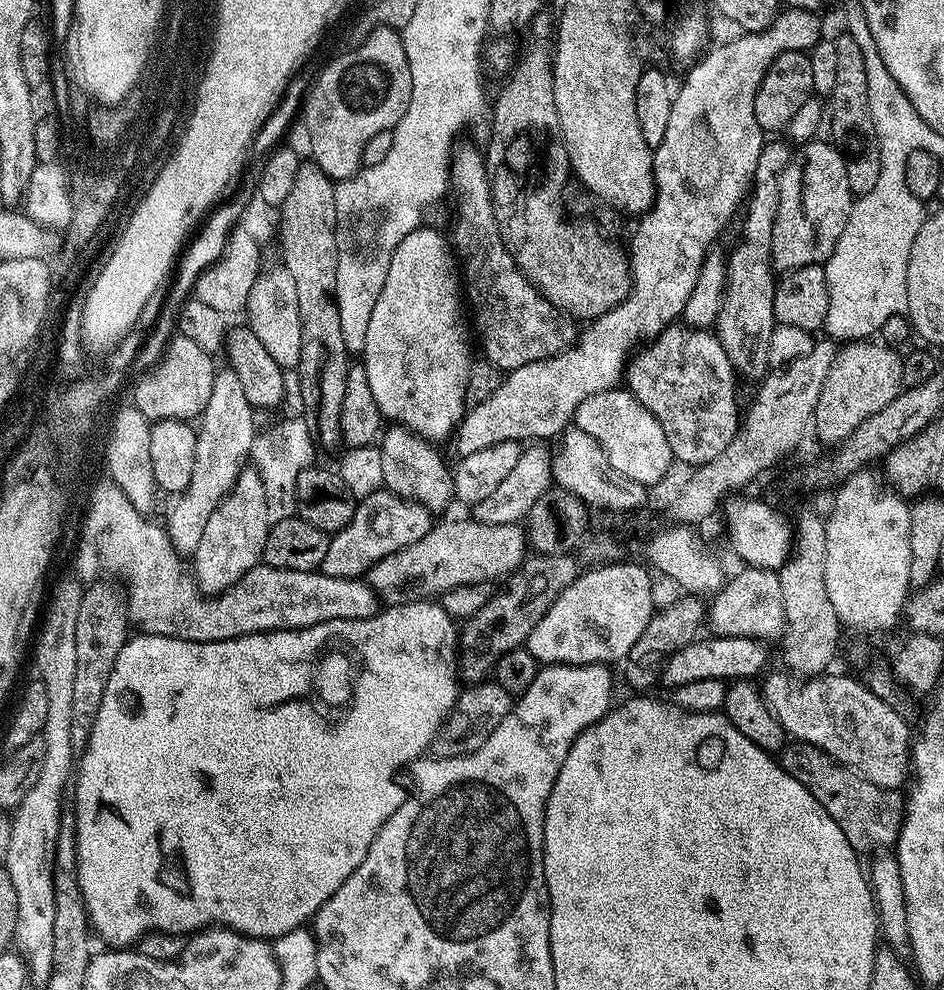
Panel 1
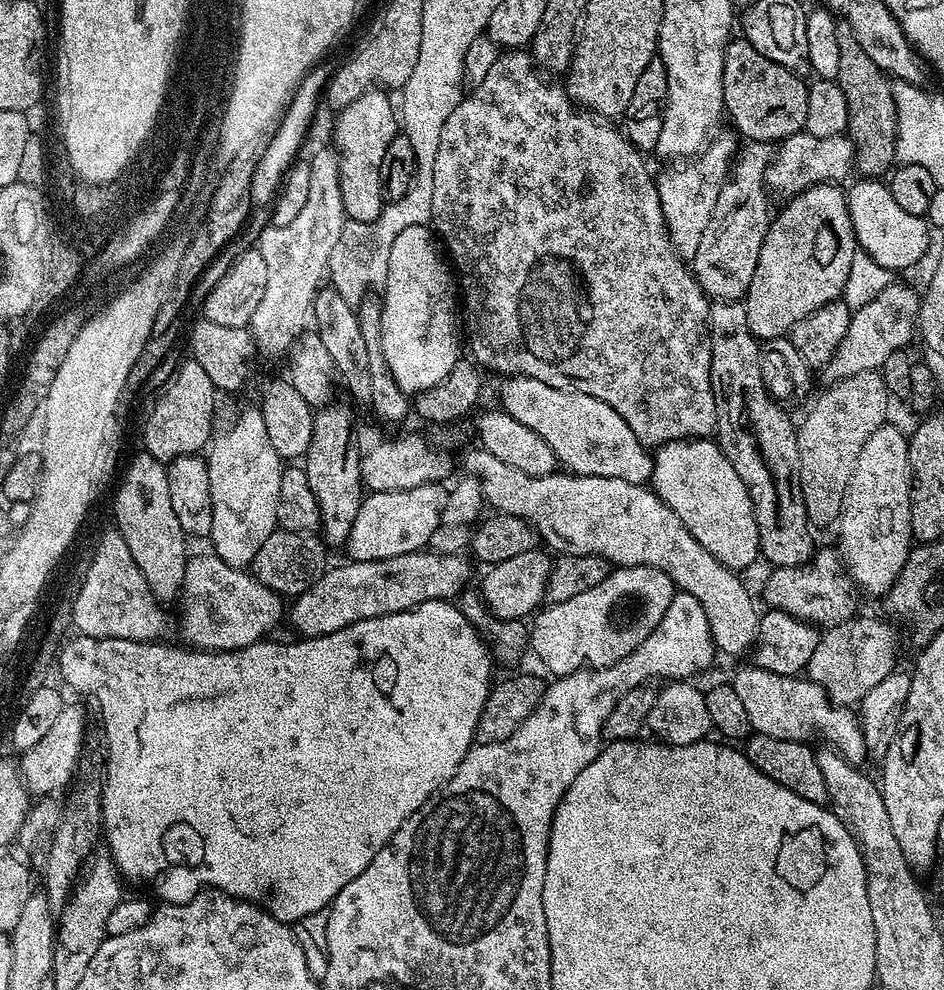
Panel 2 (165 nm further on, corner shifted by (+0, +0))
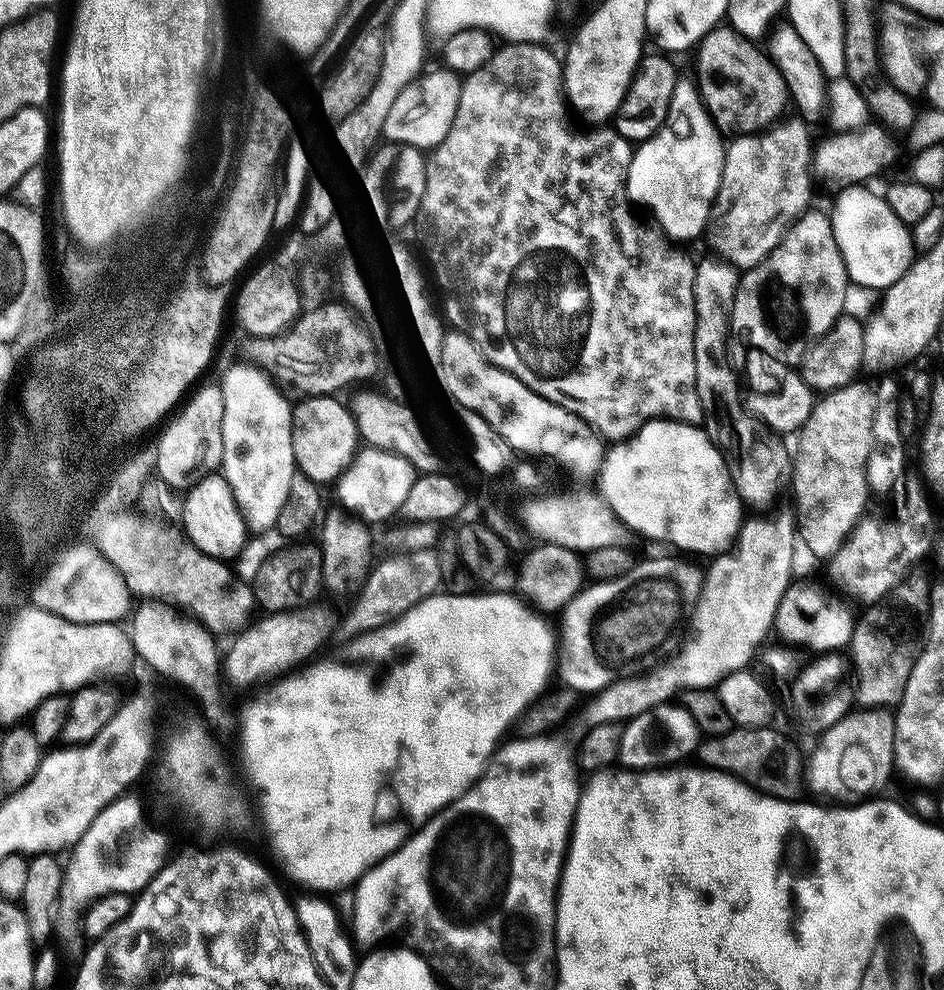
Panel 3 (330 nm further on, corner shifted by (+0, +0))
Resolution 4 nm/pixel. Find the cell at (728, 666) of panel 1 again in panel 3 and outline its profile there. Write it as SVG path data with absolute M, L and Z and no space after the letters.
M793 582L788 585L786 594L782 594L774 632L786 640L787 645L802 644L808 648L818 648L826 654L831 650L847 649L851 645L856 623L851 610L838 597L831 596L822 585Z

